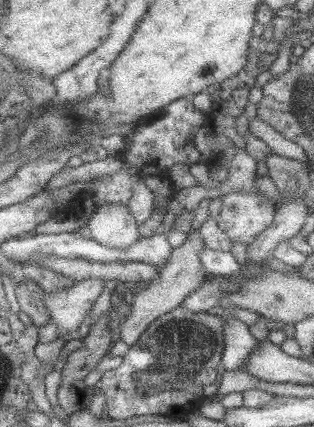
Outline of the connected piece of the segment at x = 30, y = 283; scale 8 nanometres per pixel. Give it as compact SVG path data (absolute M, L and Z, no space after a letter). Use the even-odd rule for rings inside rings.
M24 276L24 283L16 289L22 310L28 314L35 326L44 327L52 322L51 311L46 305L46 291L38 281Z

